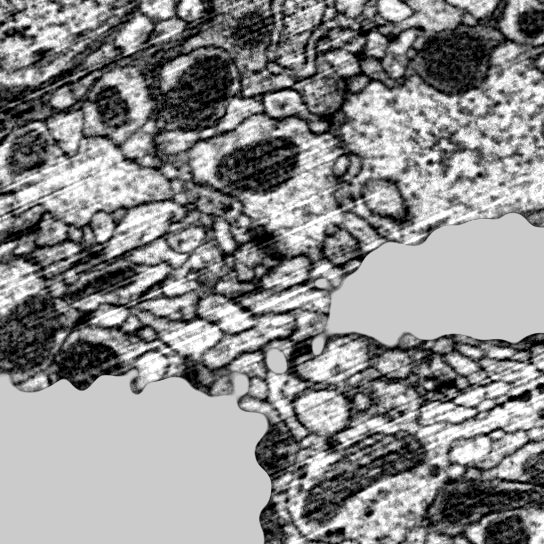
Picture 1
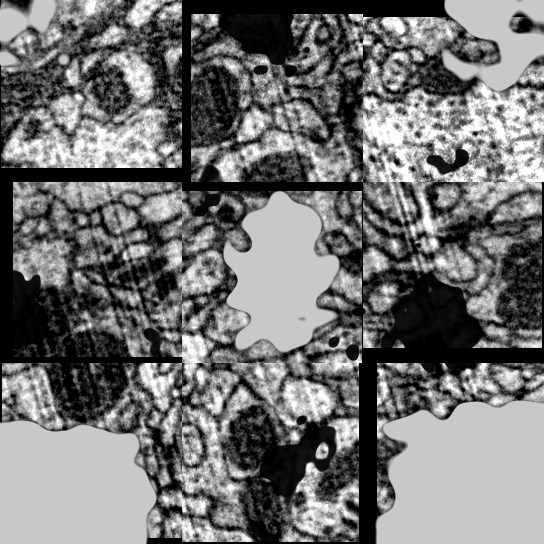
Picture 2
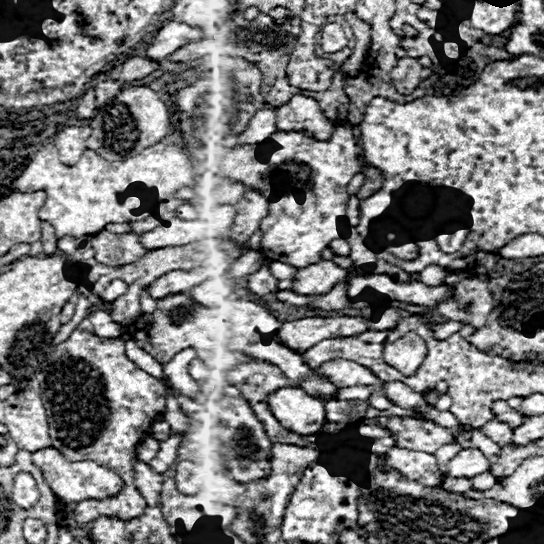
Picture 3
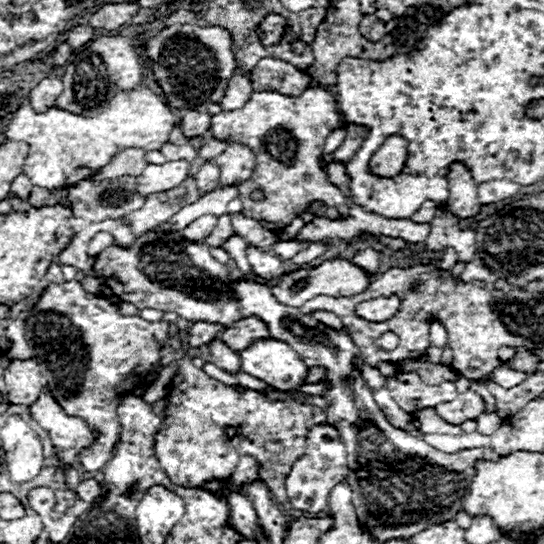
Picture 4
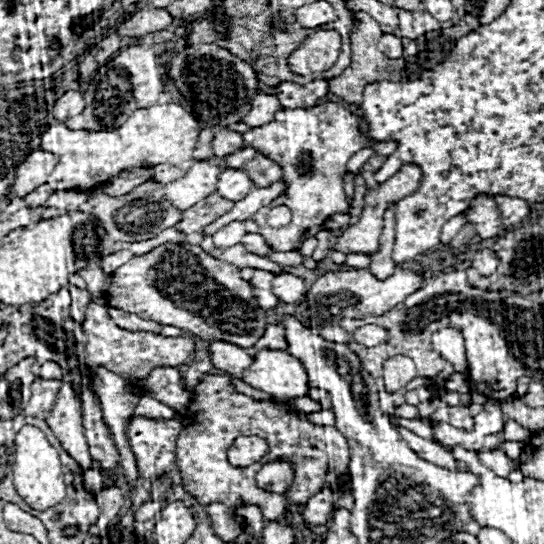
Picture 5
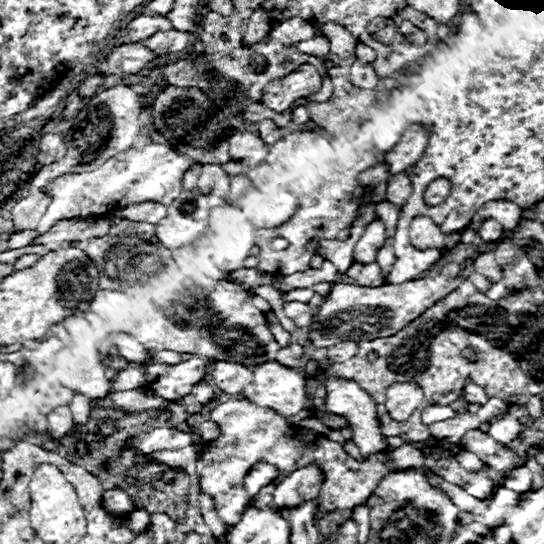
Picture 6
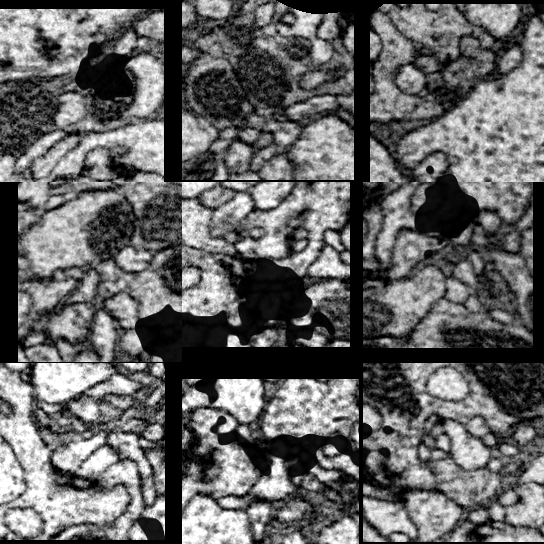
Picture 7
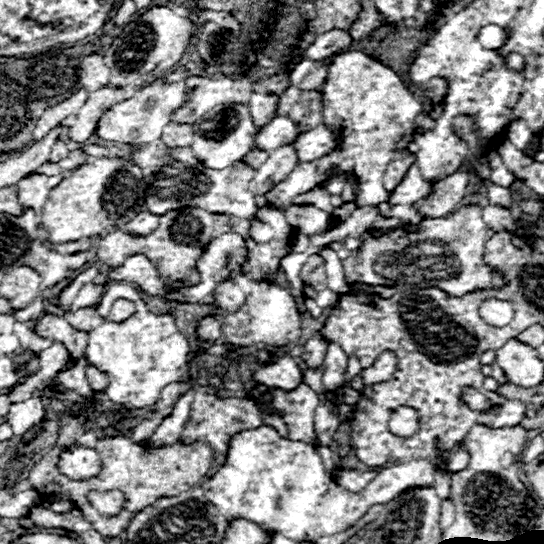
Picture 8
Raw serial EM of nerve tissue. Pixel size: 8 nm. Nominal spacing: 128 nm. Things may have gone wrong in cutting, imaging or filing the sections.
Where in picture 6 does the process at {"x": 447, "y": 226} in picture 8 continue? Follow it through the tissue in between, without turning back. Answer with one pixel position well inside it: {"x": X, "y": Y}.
{"x": 352, "y": 313}

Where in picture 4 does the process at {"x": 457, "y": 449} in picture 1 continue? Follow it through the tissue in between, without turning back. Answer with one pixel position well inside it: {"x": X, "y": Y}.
{"x": 466, "y": 408}

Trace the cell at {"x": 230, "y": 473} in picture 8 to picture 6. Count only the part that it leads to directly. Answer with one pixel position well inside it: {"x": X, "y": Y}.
{"x": 260, "y": 543}

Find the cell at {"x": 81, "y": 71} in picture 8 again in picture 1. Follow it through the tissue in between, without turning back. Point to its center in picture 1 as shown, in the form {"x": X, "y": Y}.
{"x": 67, "y": 129}

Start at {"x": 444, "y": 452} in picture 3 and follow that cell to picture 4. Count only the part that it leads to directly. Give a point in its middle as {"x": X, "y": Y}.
{"x": 431, "y": 422}

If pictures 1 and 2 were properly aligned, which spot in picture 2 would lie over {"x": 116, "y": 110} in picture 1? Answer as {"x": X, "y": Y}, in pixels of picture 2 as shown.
{"x": 117, "y": 96}

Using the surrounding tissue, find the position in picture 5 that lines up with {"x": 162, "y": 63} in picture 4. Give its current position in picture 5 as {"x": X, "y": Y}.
{"x": 182, "y": 82}

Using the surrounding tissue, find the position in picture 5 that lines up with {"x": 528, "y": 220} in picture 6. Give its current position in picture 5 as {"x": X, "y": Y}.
{"x": 527, "y": 208}

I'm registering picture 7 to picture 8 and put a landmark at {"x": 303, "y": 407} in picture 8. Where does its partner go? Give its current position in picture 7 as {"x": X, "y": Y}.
{"x": 246, "y": 475}

